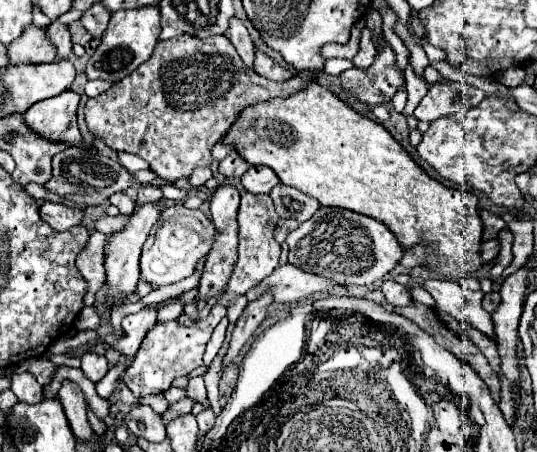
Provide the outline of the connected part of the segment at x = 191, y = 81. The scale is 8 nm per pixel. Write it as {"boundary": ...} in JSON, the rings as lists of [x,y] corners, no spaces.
{"boundary":[[[180,35],[168,41],[158,41],[152,57],[136,71],[132,71],[132,75],[114,83],[112,89],[108,89],[106,93],[88,99],[84,115],[88,129],[94,133],[94,137],[102,139],[114,151],[142,157],[150,163],[150,169],[160,179],[174,183],[180,177],[188,177],[196,167],[208,167],[212,163],[214,143],[226,135],[226,131],[246,107],[302,91],[314,81],[314,75],[316,71],[300,71],[290,81],[270,81],[244,67],[228,37],[218,35],[196,39],[192,35]]]}

